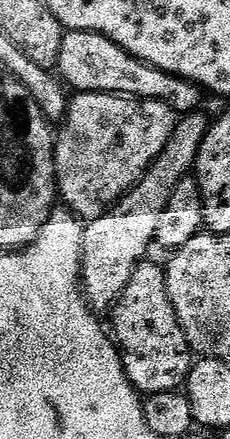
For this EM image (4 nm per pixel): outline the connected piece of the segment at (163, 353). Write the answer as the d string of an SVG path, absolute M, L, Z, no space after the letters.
M145 258L136 265L126 288L111 309L111 316L111 331L123 353L124 372L138 392L152 395L175 391L187 381L194 356L170 302L166 272L161 265L159 268L152 258Z

